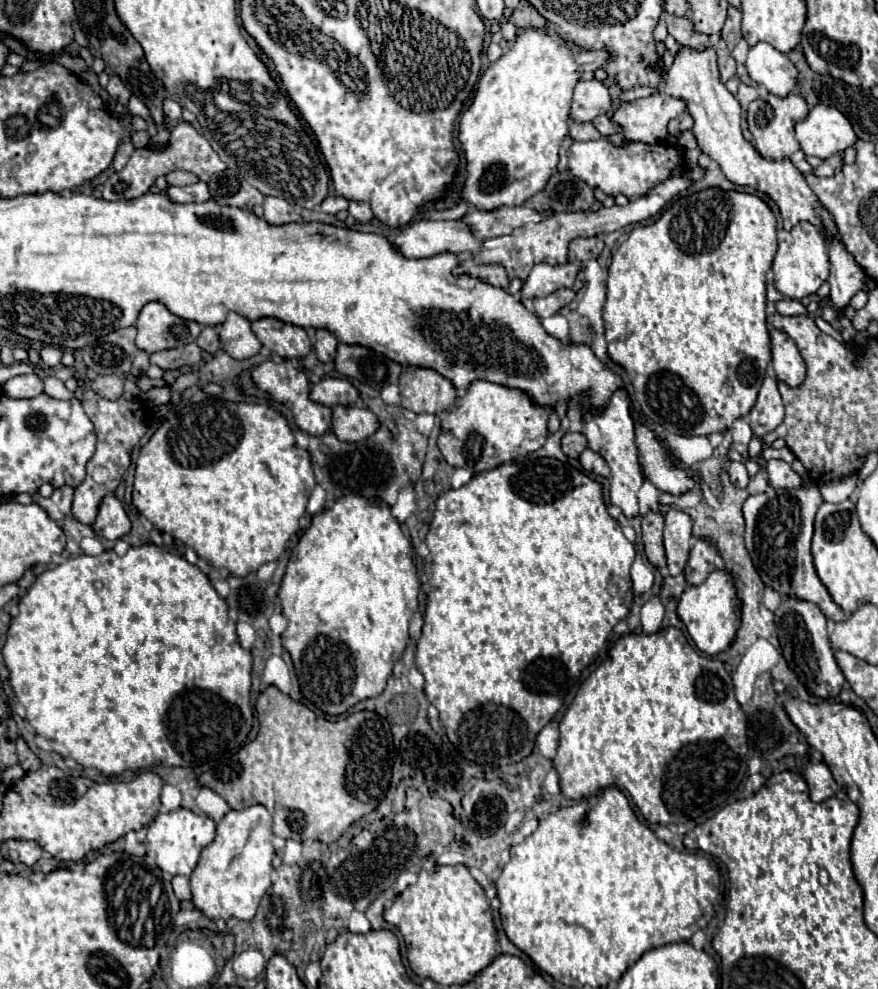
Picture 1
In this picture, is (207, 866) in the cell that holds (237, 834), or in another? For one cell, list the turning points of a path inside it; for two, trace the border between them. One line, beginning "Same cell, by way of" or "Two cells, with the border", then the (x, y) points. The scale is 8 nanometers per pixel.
Same cell, by way of (224, 854)

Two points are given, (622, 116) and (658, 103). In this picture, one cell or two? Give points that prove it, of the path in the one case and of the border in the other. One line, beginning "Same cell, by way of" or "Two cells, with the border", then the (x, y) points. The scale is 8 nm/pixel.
Same cell, by way of (640, 117)

